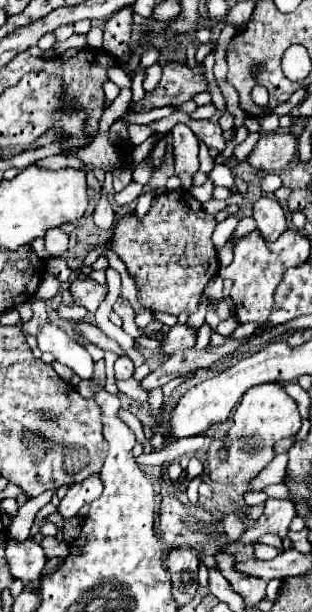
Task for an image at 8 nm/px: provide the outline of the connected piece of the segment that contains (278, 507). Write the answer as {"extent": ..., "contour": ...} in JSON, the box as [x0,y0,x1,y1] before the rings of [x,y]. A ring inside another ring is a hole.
{"extent":[239,500,296,543],"contour":[[[266,500],[266,508],[264,514],[256,520],[254,526],[250,526],[247,532],[242,534],[239,541],[246,543],[254,543],[262,534],[276,534],[278,538],[286,538],[288,534],[288,526],[292,522],[292,518],[296,516],[296,508],[290,500]]]}

